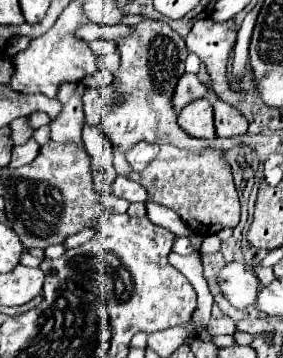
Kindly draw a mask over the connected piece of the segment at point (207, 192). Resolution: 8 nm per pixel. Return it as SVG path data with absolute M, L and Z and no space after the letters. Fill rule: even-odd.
M160 145L158 157L144 171L132 173L130 179L140 183L142 187L146 187L150 201L166 205L172 211L176 211L186 221L186 225L196 233L218 233L224 227L236 227L236 223L240 219L238 193L236 193L236 187L234 187L232 169L224 159L224 151L208 147L202 153L194 153L194 151L188 151L188 149L180 149L176 145Z

